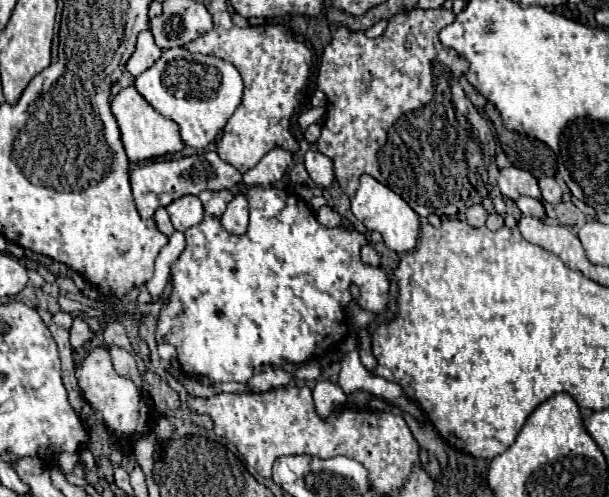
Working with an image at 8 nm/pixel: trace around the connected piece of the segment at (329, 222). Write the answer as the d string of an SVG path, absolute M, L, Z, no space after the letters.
M330 206L320 208L320 210L316 212L316 218L318 218L318 222L320 222L322 226L326 226L326 228L336 228L342 221L340 214L338 214L334 208L330 208Z

